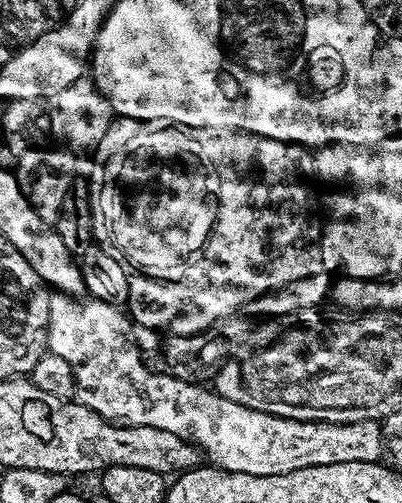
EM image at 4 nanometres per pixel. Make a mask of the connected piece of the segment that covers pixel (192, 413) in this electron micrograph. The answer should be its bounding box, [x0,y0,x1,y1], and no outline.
[46,294,383,476]

